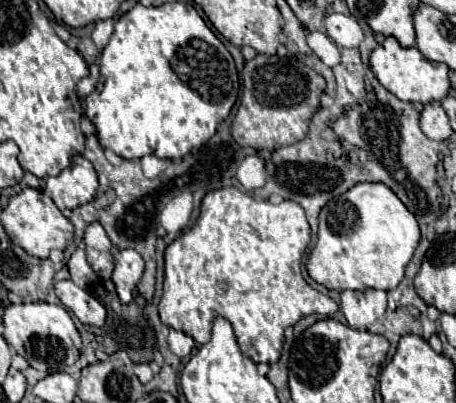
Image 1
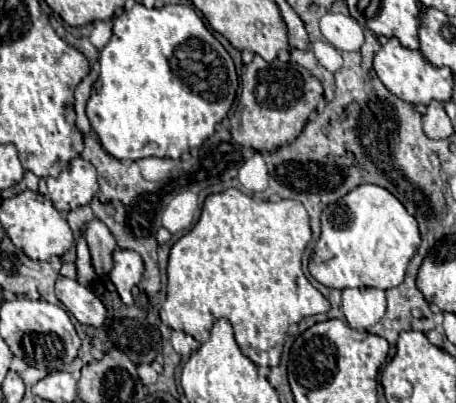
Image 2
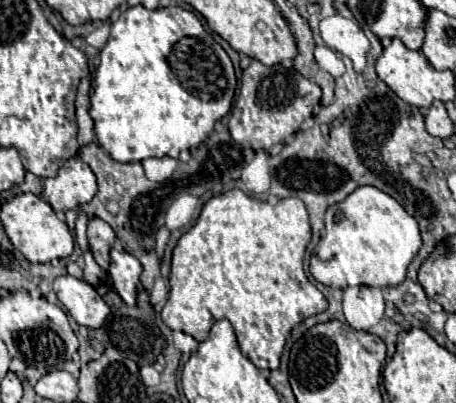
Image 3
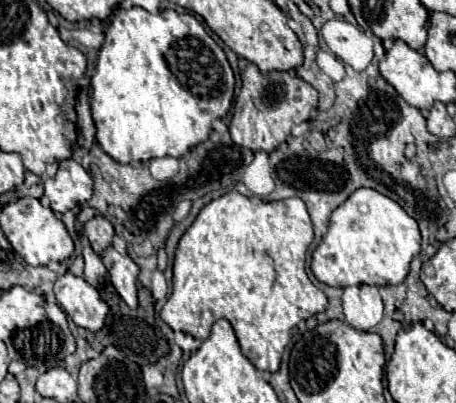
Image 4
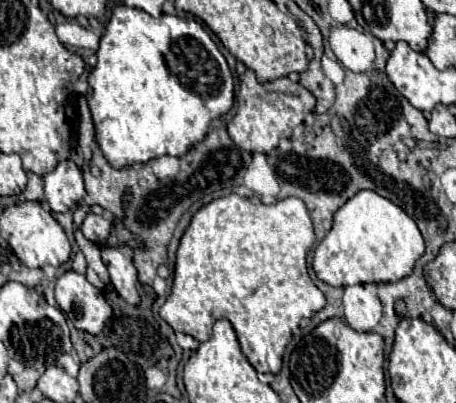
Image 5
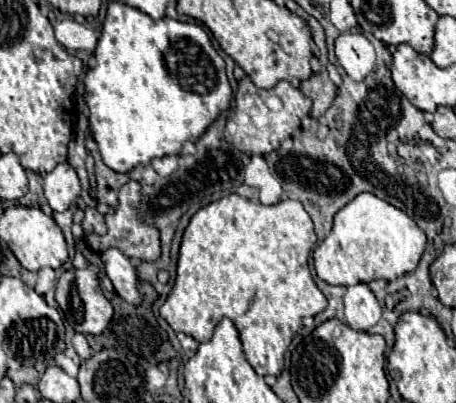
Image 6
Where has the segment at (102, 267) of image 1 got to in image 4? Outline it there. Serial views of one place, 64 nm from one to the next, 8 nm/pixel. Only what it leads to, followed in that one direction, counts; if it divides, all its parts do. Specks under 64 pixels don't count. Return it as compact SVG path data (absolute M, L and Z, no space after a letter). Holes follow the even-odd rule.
M94 216L84 222L84 236L90 240L94 252L102 254L112 244L114 226L104 216Z

